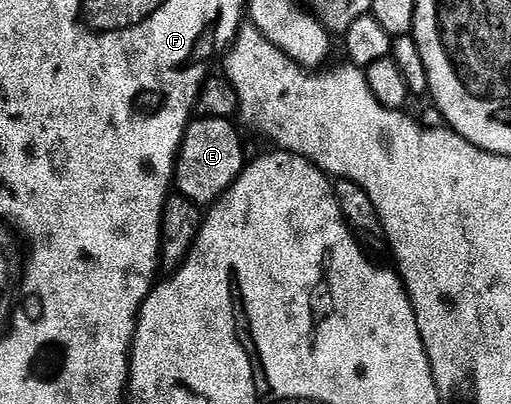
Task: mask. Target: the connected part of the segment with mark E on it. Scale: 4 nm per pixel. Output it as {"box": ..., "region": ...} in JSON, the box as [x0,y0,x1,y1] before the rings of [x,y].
{"box":[173,118,245,206],"region":[[[195,118],[187,125],[187,133],[179,147],[179,159],[175,161],[173,184],[178,195],[189,198],[197,205],[210,206],[235,185],[235,180],[243,173],[245,163],[242,156],[244,137],[239,136],[238,130],[233,125],[231,120],[221,118]]]}

